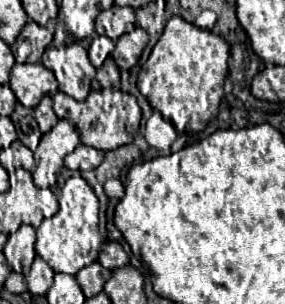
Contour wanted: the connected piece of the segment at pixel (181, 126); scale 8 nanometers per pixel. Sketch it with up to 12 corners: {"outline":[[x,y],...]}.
{"outline":[[173,16],[137,88],[179,134],[219,114],[229,44]]}

